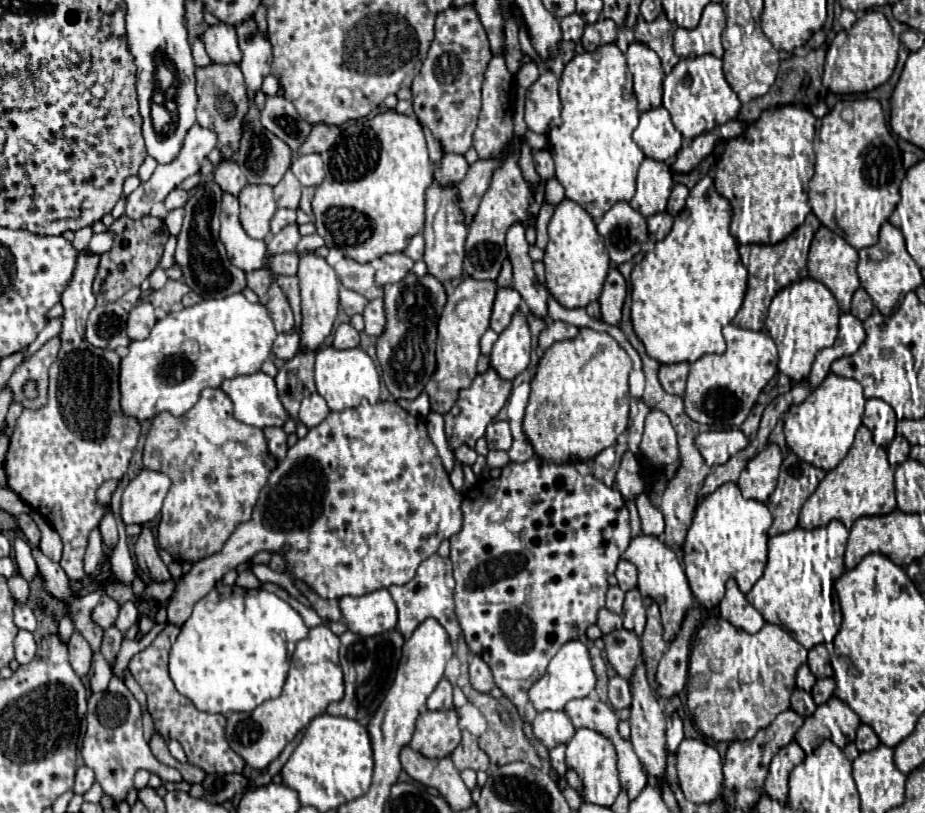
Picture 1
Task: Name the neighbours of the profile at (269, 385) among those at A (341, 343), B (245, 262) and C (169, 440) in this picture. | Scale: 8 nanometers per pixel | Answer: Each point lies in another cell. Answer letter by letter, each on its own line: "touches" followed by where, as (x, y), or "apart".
A: apart
B: apart
C: touches (234, 415)

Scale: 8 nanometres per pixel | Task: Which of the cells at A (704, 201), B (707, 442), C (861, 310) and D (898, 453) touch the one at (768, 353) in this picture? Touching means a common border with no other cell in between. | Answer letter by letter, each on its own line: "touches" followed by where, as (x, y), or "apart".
A: touches (715, 353)
B: touches (724, 429)
C: apart
D: apart

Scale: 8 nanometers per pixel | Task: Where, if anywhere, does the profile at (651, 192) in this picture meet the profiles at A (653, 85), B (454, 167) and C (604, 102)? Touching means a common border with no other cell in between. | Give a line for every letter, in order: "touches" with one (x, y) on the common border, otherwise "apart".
A: apart
B: apart
C: touches (636, 179)

